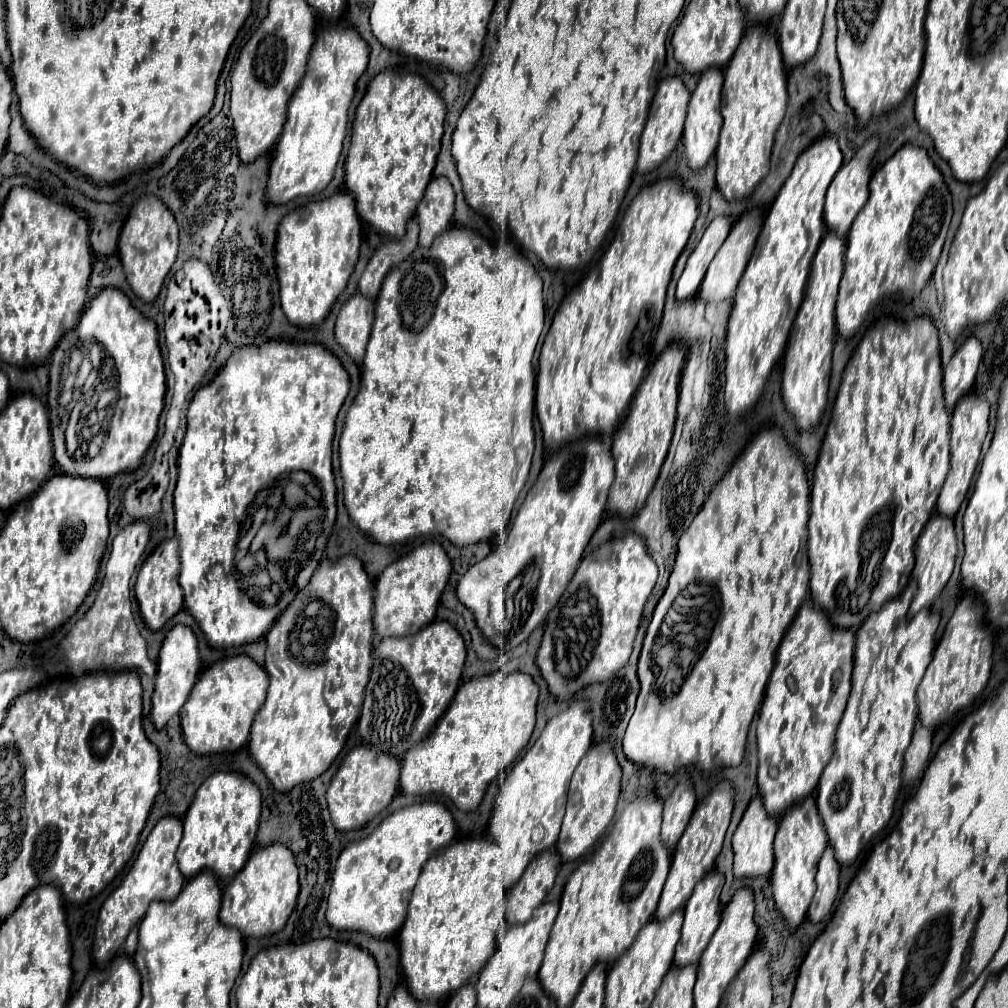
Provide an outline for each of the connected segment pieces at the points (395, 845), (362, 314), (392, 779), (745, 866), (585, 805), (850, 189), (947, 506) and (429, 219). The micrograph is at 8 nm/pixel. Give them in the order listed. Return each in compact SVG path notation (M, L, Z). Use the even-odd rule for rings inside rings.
M415 803L415 805L393 811L375 827L375 831L369 837L361 841L353 841L345 845L345 849L341 851L335 865L333 885L331 885L331 893L327 901L329 925L335 929L359 929L373 937L395 935L405 921L407 905L423 863L433 853L445 849L453 839L455 839L455 823L451 813L441 803Z
M355 293L349 297L335 321L335 339L357 365L363 363L365 347L373 325L373 299Z
M359 745L351 749L341 761L325 793L335 829L339 831L359 829L365 823L369 823L377 813L381 813L391 803L399 789L399 773L401 773L399 761L395 757L387 757L387 753L379 753L369 745Z
M753 797L747 811L743 813L743 819L733 835L733 851L735 851L735 863L733 863L733 875L739 877L761 877L769 875L773 869L773 837L777 831L777 819L771 817L761 803L761 797Z
M609 743L593 745L577 765L568 787L568 801L563 817L557 849L563 861L573 861L587 853L603 835L613 819L617 797L621 791L621 767Z
M877 135L869 137L869 139L859 147L859 151L853 155L853 159L851 159L847 165L843 165L843 167L839 169L839 173L833 177L833 181L831 181L829 189L827 189L825 209L823 209L825 225L827 225L827 229L835 231L835 233L837 233L839 237L843 237L843 239L845 239L845 235L849 233L849 227L851 227L853 219L857 217L859 209L867 203L867 197L869 197L867 185L869 185L869 179L871 179L871 173L873 173L873 171L871 171L871 159L873 159L877 147L879 147L879 137L877 137Z
M967 393L967 397L963 397L963 401L959 401L959 405L953 411L953 419L951 419L951 471L947 475L947 481L939 493L937 499L937 511L945 517L955 517L955 513L959 511L959 505L963 503L967 489L971 485L973 473L977 469L979 457L981 457L981 445L983 439L987 435L987 419L989 419L989 403L985 401L985 397L981 393Z
M433 177L427 185L425 197L421 199L415 217L419 221L419 245L431 247L433 239L451 225L455 193L447 177Z

